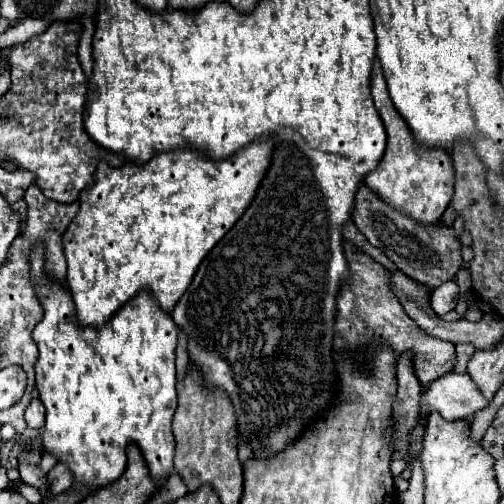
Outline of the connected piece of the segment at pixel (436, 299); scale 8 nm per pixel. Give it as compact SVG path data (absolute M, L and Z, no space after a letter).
M450 280L450 282L444 282L442 286L438 286L436 290L432 290L430 306L438 316L442 316L442 314L454 310L456 300L458 300L458 284L454 280Z

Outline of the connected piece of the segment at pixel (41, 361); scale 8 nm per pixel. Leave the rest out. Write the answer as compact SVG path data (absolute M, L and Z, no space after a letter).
M42 250L32 252L32 280L36 284L36 294L44 304L44 318L36 324L32 336L38 344L40 356L36 362L36 388L40 400L46 406L46 424L42 432L44 452L58 458L66 464L74 482L98 490L112 480L118 480L126 468L126 446L130 442L138 444L142 456L148 464L150 476L158 490L164 490L168 476L174 470L176 444L172 436L172 416L176 412L176 370L174 370L174 352L178 342L178 328L170 314L162 312L156 300L148 292L140 292L132 298L108 326L88 326L80 328L76 324L76 308L68 290L60 284L50 282L42 270Z

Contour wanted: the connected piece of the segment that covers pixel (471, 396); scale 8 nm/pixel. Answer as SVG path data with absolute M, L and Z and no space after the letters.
M446 374L428 384L428 388L422 392L418 412L422 416L440 412L444 420L452 422L470 418L484 406L486 400L468 374Z

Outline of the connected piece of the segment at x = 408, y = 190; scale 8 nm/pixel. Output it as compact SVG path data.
M378 60L374 62L374 70L372 70L372 98L374 98L374 106L378 114L382 116L382 122L388 134L388 146L386 146L382 162L368 178L364 178L364 184L378 198L382 198L382 202L386 202L392 208L398 208L398 212L402 214L406 212L418 224L432 226L440 222L454 194L454 168L452 168L452 160L448 152L440 148L420 148L420 144L416 144L408 124L396 112L390 100L390 94L386 90L386 80Z

